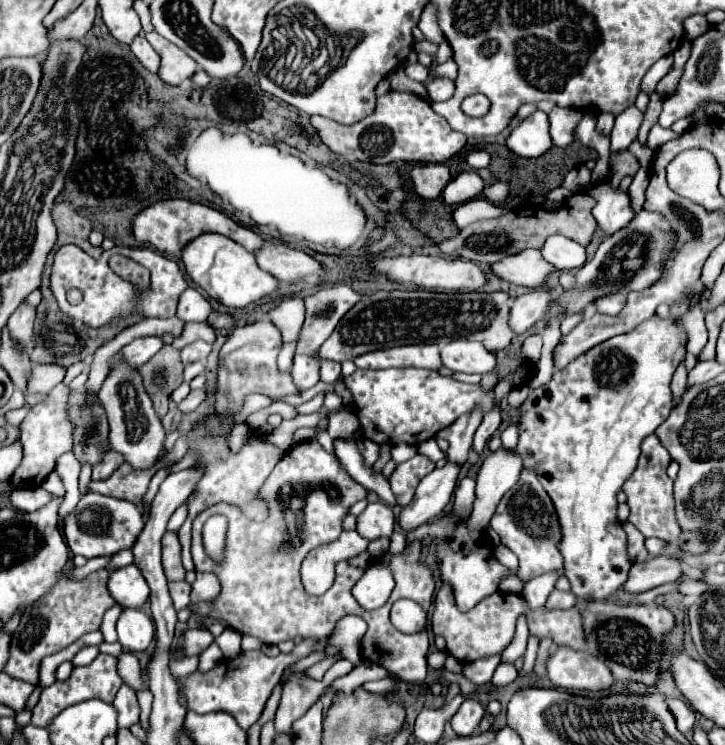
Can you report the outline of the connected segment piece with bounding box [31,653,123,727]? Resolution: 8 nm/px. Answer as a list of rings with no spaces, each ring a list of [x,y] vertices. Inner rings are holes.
[[[99,653],[97,659],[91,665],[75,667],[73,673],[71,673],[71,677],[67,681],[57,681],[51,687],[45,687],[41,691],[39,703],[31,711],[31,725],[35,725],[35,727],[47,727],[49,721],[53,721],[53,717],[57,717],[57,713],[61,713],[63,709],[67,709],[67,707],[71,707],[75,703],[93,699],[93,697],[99,697],[99,699],[111,703],[113,697],[115,697],[115,693],[117,693],[117,689],[121,687],[121,683],[123,683],[121,675],[117,673],[117,657]]]

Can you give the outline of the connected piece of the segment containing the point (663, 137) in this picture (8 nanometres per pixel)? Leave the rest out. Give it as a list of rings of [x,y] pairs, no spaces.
[[[653,125],[653,129],[649,131],[647,146],[652,150],[657,150],[661,145],[667,143],[679,135],[675,135],[671,129],[663,129],[661,125]]]

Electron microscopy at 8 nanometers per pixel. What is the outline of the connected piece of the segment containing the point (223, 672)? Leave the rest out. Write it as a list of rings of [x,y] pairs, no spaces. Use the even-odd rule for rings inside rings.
[[[303,639],[291,655],[283,655],[279,653],[277,657],[267,657],[261,651],[249,651],[249,655],[241,653],[235,659],[229,661],[221,661],[219,665],[215,665],[211,671],[201,673],[201,671],[193,671],[191,675],[181,679],[181,693],[185,697],[187,709],[195,711],[195,713],[211,713],[211,711],[227,711],[235,717],[235,721],[241,725],[241,729],[249,729],[263,713],[265,703],[273,691],[273,687],[279,683],[281,673],[285,667],[293,665],[295,661],[307,657],[313,649],[315,643],[327,645],[325,641],[315,641],[315,639]]]

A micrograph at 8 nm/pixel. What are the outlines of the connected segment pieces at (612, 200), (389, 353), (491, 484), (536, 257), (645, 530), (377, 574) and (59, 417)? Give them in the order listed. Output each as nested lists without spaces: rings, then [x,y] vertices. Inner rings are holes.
[[[587,185],[585,189],[589,189],[589,193],[597,199],[593,217],[605,237],[611,237],[613,233],[617,233],[617,229],[629,225],[629,221],[633,219],[633,211],[627,193],[623,193],[621,189],[613,191],[609,185]]]
[[[401,345],[379,349],[353,359],[359,369],[389,369],[389,367],[425,367],[439,371],[441,355],[437,345]]]
[[[499,447],[489,453],[479,467],[477,487],[475,487],[475,503],[467,521],[467,529],[483,531],[489,525],[491,515],[495,513],[501,497],[519,481],[519,471],[523,469],[521,455],[517,451],[509,451]]]
[[[523,249],[513,257],[505,257],[505,261],[493,263],[491,271],[495,277],[503,281],[539,289],[545,287],[549,275],[557,269],[551,263],[547,263],[537,249]]]
[[[655,435],[645,437],[641,443],[641,457],[637,469],[631,473],[631,477],[623,483],[623,491],[627,495],[627,505],[631,509],[629,519],[645,537],[659,537],[663,541],[677,541],[681,531],[675,521],[675,507],[673,507],[673,481],[667,477],[665,469],[669,465],[671,457],[667,449],[659,443]]]
[[[377,561],[355,583],[353,597],[363,609],[371,611],[371,609],[381,607],[389,599],[393,587],[395,587],[395,581],[393,581],[391,571],[387,569],[387,565],[383,565],[383,561]]]
[[[59,383],[47,395],[47,399],[39,401],[31,407],[27,417],[21,423],[21,443],[23,443],[23,461],[11,477],[15,487],[39,487],[43,479],[55,469],[57,457],[67,451],[73,451],[73,423],[69,421],[69,389]]]

